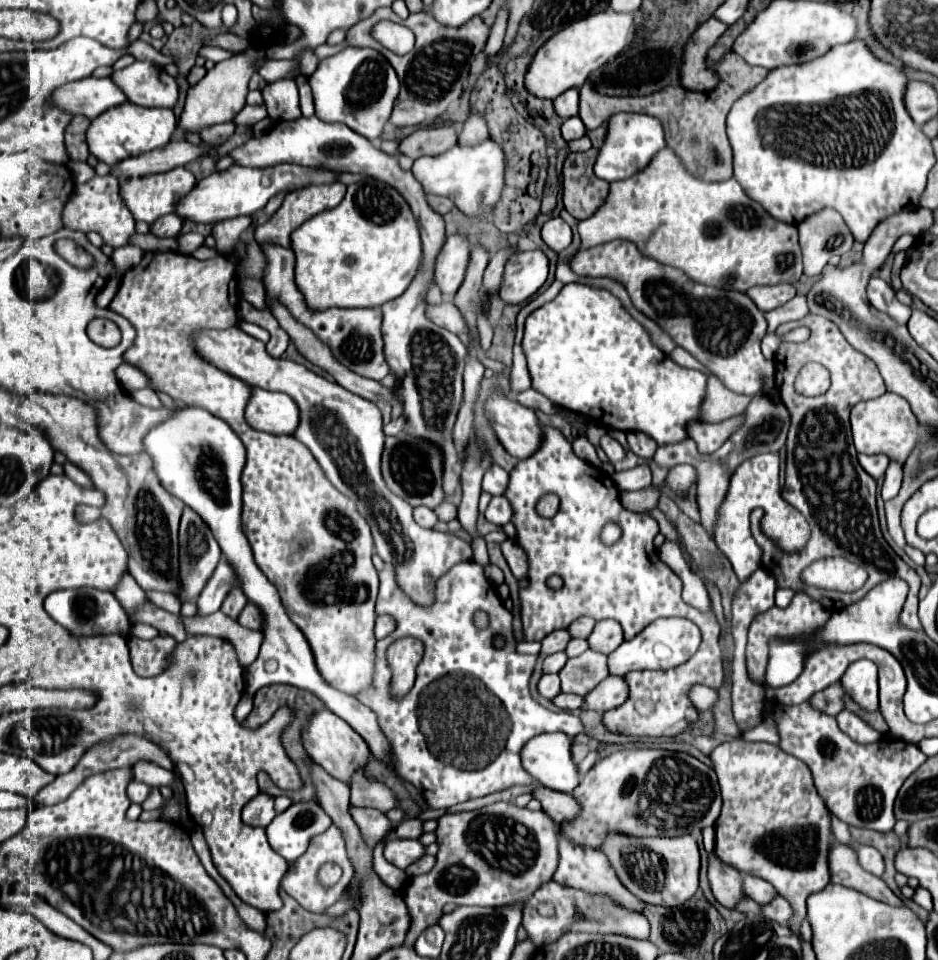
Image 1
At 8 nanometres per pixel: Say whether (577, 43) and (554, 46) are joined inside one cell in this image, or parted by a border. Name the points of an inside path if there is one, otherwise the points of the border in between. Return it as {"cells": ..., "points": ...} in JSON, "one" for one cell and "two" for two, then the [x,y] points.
{"cells":"one","points":[[566,46]]}

